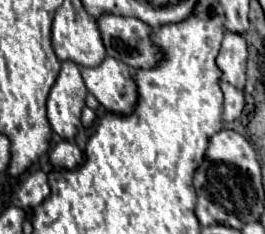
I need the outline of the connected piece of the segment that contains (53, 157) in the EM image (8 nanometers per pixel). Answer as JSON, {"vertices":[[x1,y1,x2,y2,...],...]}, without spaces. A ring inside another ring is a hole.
{"vertices":[[60,141,60,143,50,151,50,163,52,163,54,167,74,169,76,165,82,163,82,151,78,149,76,143]]}

